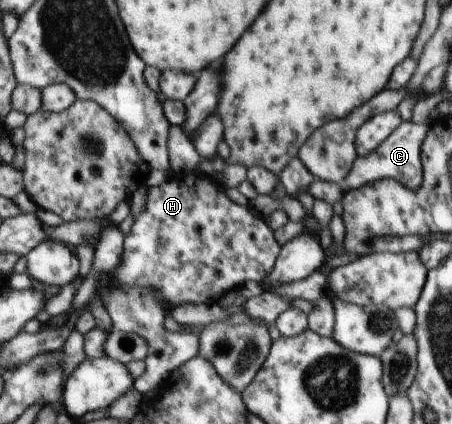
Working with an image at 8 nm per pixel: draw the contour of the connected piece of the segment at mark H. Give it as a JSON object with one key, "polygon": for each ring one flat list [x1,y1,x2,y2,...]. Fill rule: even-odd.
{"polygon":[[198,175,192,180,178,181,171,178,162,185,148,188,146,207,125,236,122,263,112,271,110,279,116,285,122,283,124,287,140,287,154,293,167,313,168,309,182,303,216,304,226,291,245,281,261,284,275,268,280,252,266,221,260,219,252,207,234,203,211,177]]}

